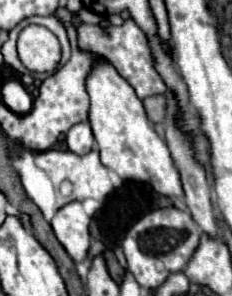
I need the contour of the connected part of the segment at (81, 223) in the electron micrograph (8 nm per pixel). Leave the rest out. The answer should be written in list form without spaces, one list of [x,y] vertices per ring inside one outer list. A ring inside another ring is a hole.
[[[69,202],[63,206],[51,220],[57,240],[63,244],[67,254],[75,262],[83,262],[89,256],[91,236],[89,236],[89,218],[85,216],[79,202]]]

